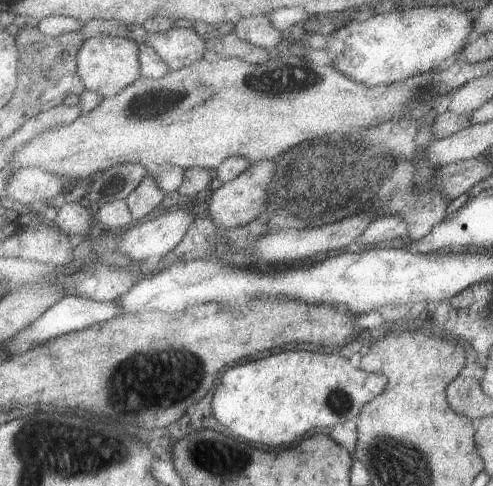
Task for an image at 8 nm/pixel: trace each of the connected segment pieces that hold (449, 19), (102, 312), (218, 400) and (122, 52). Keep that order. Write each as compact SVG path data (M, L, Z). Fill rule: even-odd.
M413 7L400 10L382 8L373 13L366 21L351 20L347 25L335 30L327 37L325 52L328 55L328 64L346 74L349 78L371 86L392 85L408 78L431 73L439 69L439 64L456 54L475 36L475 11L463 11L448 7Z
M67 294L63 296L58 303L55 303L45 314L42 314L33 324L26 327L11 341L3 344L4 353L19 354L30 351L32 348L47 342L48 340L57 338L62 334L77 332L90 326L114 319L122 312L121 306L117 301L99 302L93 299L86 299L77 295Z
M300 350L282 351L257 362L229 368L229 372L219 378L213 410L219 423L228 429L228 433L233 435L235 432L239 438L249 440L253 446L257 446L257 442L260 446L292 446L304 439L313 428L331 428L359 417L369 400L385 392L387 382L389 380L385 374L367 372L360 366L353 367L351 360L337 352L327 354Z
M99 33L83 43L78 56L78 73L89 91L101 97L114 97L142 77L140 44L129 37Z

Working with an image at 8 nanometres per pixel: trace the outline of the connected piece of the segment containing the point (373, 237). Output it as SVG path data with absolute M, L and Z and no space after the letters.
M387 215L375 219L359 240L367 247L381 246L395 238L405 238L410 234L410 226L404 216Z

